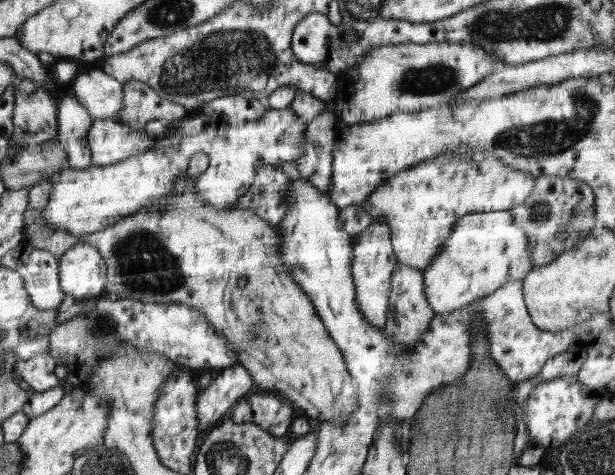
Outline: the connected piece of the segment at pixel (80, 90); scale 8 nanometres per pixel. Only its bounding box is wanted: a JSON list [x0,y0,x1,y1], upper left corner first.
[69,67,125,119]

